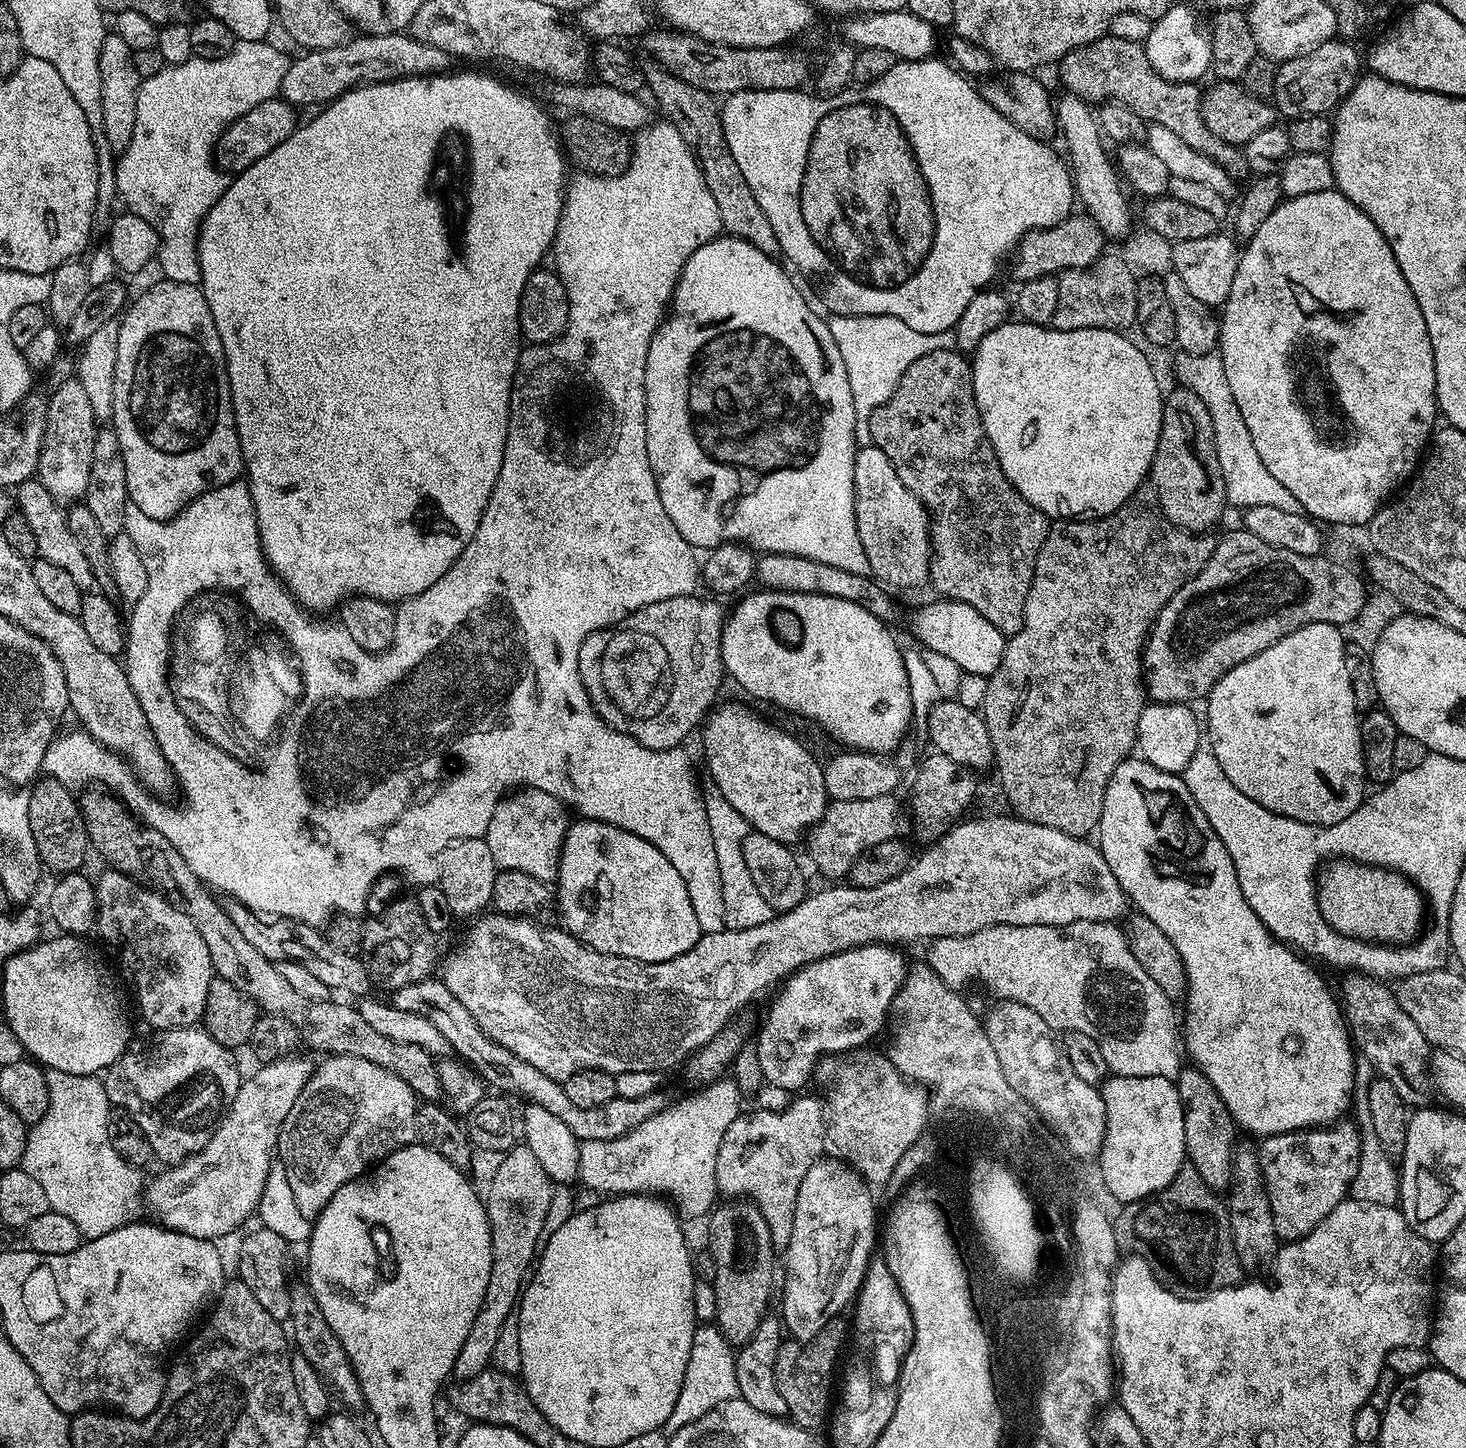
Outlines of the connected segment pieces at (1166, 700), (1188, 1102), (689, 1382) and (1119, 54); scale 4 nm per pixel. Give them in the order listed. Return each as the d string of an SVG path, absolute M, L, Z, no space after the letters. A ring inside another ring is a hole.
M1239 530L1240 532L1232 532L1229 536L1219 537L1216 551L1213 552L1208 564L1198 576L1188 581L1185 587L1180 588L1174 594L1171 606L1163 608L1146 636L1145 644L1142 648L1142 670L1144 673L1143 687L1148 689L1151 699L1159 704L1185 704L1193 702L1199 698L1207 697L1212 691L1214 685L1219 682L1229 670L1234 666L1238 666L1242 662L1246 662L1250 658L1254 658L1262 650L1266 650L1274 642L1278 642L1282 638L1286 638L1286 634L1290 634L1293 628L1301 628L1307 624L1314 622L1326 622L1327 624L1335 624L1337 626L1345 626L1353 619L1354 621L1360 615L1360 607L1366 599L1364 586L1359 578L1352 572L1347 572L1340 564L1335 564L1332 560L1327 560L1327 555L1319 556L1303 556L1302 554L1294 554L1290 550L1282 550L1270 546L1262 538L1258 538L1252 532L1247 530Z
M1183 1067L1177 1076L1176 1085L1184 1107L1187 1159L1191 1167L1198 1170L1199 1176L1213 1191L1225 1191L1230 1184L1230 1161L1234 1156L1233 1115L1228 1112L1217 1088L1199 1068Z
M703 1328L697 1331L690 1358L687 1360L683 1382L680 1385L678 1402L675 1403L674 1410L666 1419L666 1425L670 1431L678 1432L704 1417L716 1406L721 1407L739 1397L735 1376L736 1352L729 1343L731 1341L725 1335L715 1336L714 1333Z
M1105 34L1099 40L1089 44L1078 46L1070 50L1058 61L1059 79L1064 79L1066 88L1074 95L1083 100L1090 96L1100 96L1105 101L1120 101L1130 111L1136 108L1144 108L1144 112L1168 112L1168 120L1164 120L1162 126L1166 130L1174 130L1186 146L1194 150L1207 153L1218 144L1217 137L1210 130L1204 130L1204 124L1200 124L1200 108L1196 108L1196 87L1195 83L1184 83L1173 81L1165 84L1159 76L1153 77L1152 71L1148 68L1148 61L1141 55L1143 43L1138 41L1127 41L1111 34ZM1109 92L1112 92L1111 99Z

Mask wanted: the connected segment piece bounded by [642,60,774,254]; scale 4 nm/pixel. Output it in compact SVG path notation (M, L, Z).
M648 60L642 64L647 87L651 90L654 99L660 103L661 108L673 120L675 131L682 134L689 148L696 155L696 160L704 172L704 181L714 194L714 202L718 208L720 222L725 233L740 236L746 242L750 242L758 250L766 254L774 248L770 223L762 214L762 206L758 206L754 194L747 186L738 166L735 165L734 155L727 146L723 134L723 122L721 109L715 104L713 93L702 90L698 86L692 86L684 80L683 75L675 76L671 67L663 63Z

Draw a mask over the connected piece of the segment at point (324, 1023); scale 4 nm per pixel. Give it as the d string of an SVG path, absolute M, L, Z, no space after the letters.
M321 1003L316 1008L316 1017L312 1020L313 1030L320 1035L325 1046L329 1048L327 1050L329 1053L366 1058L366 1062L374 1062L378 1066L398 1074L398 1078L402 1078L402 1082L412 1080L412 1086L428 1084L428 1080L432 1080L432 1076L428 1076L428 1072L432 1072L432 1067L437 1065L437 1061L431 1053L420 1045L394 1041L391 1038L386 1038L383 1034L378 1034L377 1030L362 1020L352 1004L334 1003Z

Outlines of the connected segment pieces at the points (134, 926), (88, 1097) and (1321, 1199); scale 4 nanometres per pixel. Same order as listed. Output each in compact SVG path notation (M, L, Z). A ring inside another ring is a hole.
M116 873L104 876L94 894L100 897L95 927L100 927L108 942L124 940L124 960L132 964L132 980L140 988L140 1004L144 1004L148 1020L152 1024L173 1024L175 1028L199 1025L208 1010L208 994L214 979L211 967L196 968L194 964L194 948L207 949L205 939L196 936L196 928L176 908L168 908L164 900Z
M52 1074L48 1076L48 1093L48 1112L38 1123L29 1127L25 1153L22 1154L19 1167L24 1168L31 1176L43 1179L51 1211L58 1214L68 1212L67 1218L77 1226L96 1224L96 1228L108 1228L108 1224L116 1225L116 1220L121 1220L120 1212L124 1212L124 1208L128 1208L128 1204L136 1200L136 1172L129 1171L109 1147L105 1117L110 1113L110 1101L103 1079L99 1075Z
M1296 1129L1288 1133L1280 1133L1265 1137L1260 1149L1261 1172L1264 1175L1268 1194L1271 1198L1270 1216L1274 1219L1277 1237L1284 1242L1298 1240L1310 1233L1336 1209L1338 1203L1322 1194L1322 1178L1320 1164L1316 1164L1316 1156L1308 1156L1308 1152L1296 1152L1296 1148L1308 1148L1308 1144L1288 1144L1288 1140L1316 1140L1316 1132L1310 1129ZM1280 1174L1292 1174L1283 1179Z

